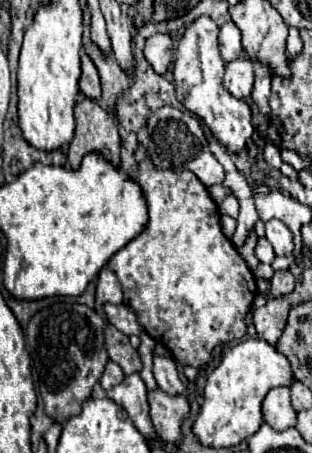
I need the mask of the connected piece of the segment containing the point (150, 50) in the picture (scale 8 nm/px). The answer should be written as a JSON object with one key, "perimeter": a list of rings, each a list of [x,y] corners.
{"perimeter":[[[155,34],[145,42],[145,58],[157,74],[165,74],[173,60],[173,42],[169,34]]]}

